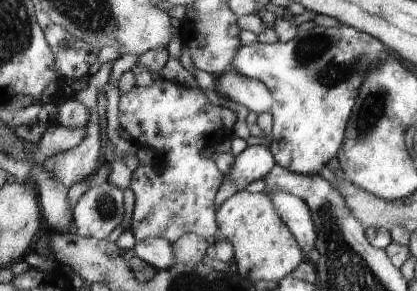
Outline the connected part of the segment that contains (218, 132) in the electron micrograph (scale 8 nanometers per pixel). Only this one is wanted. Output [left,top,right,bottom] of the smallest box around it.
[119,79,236,244]

